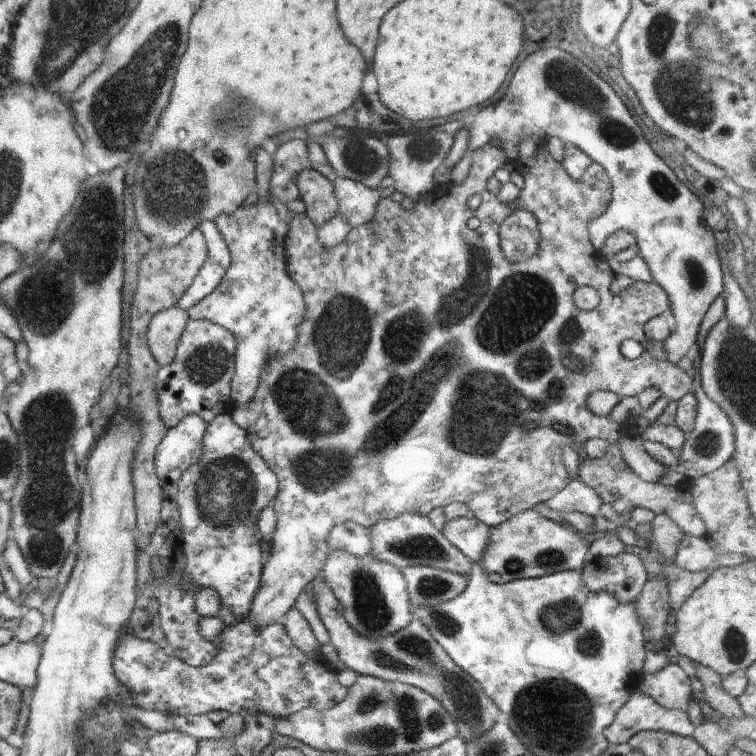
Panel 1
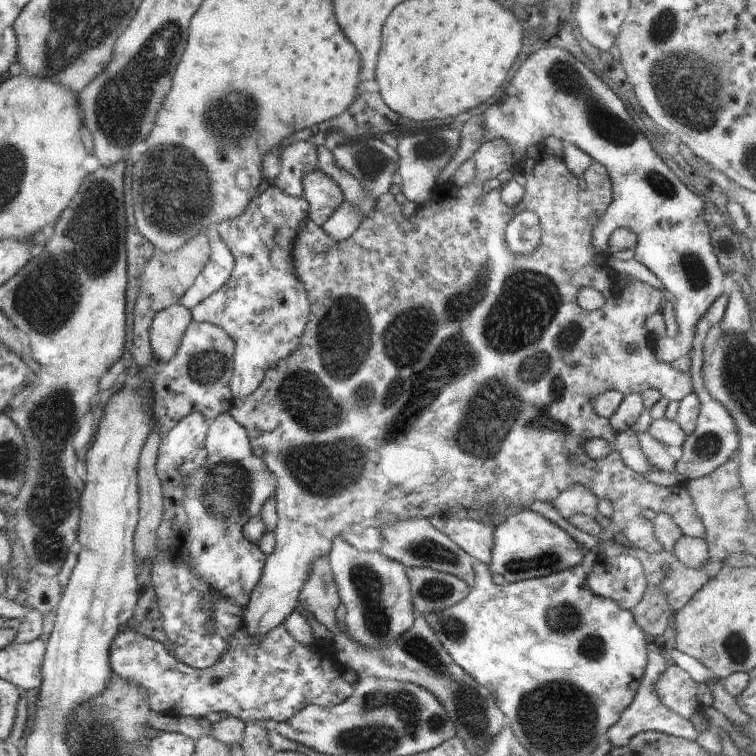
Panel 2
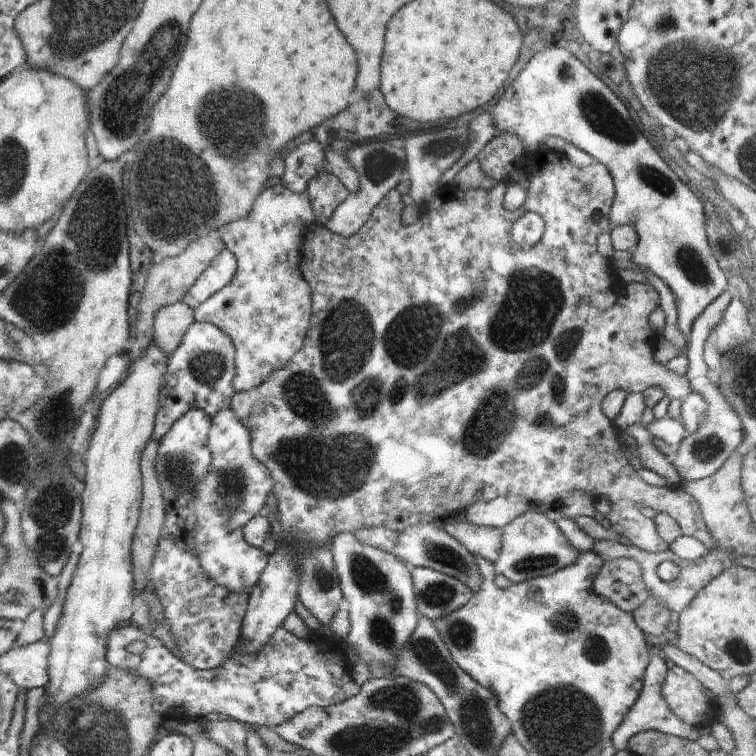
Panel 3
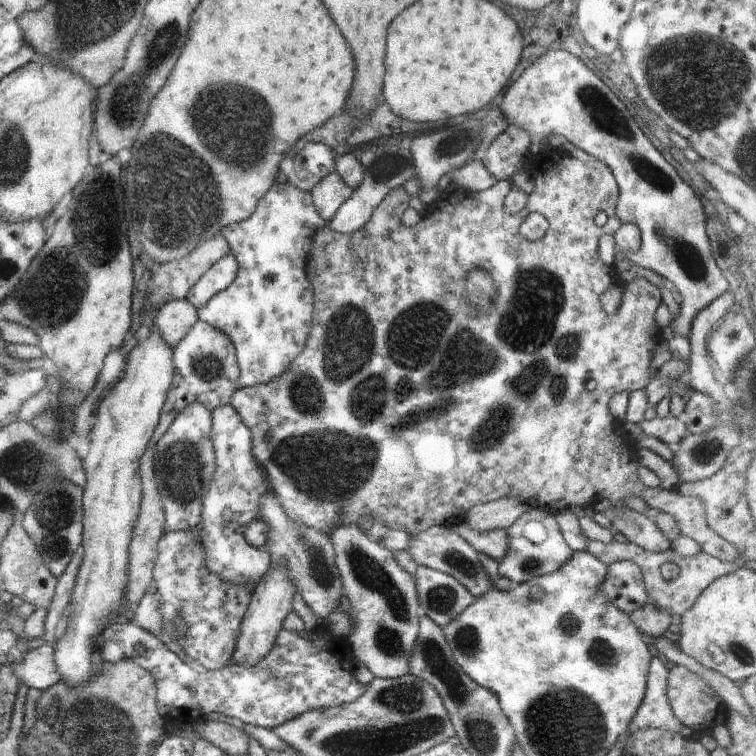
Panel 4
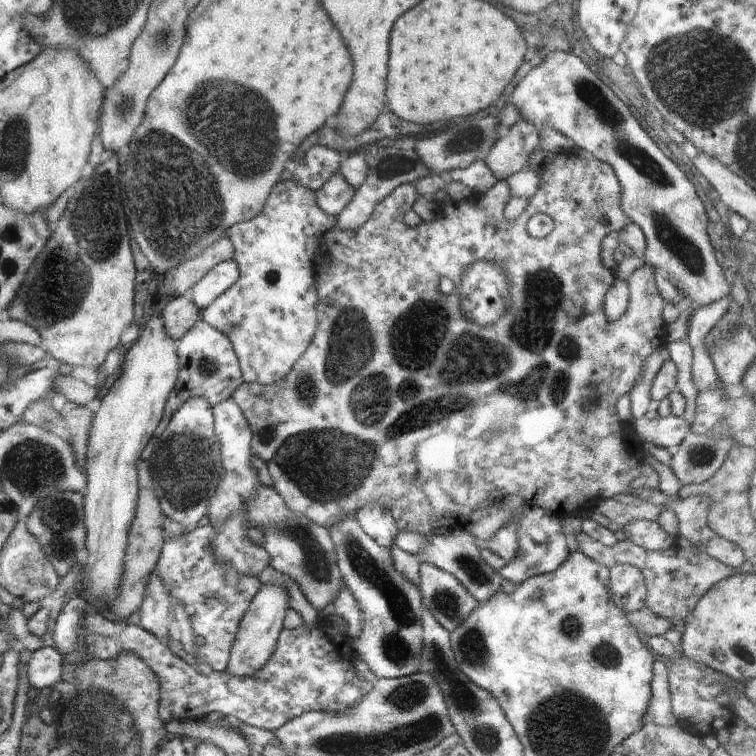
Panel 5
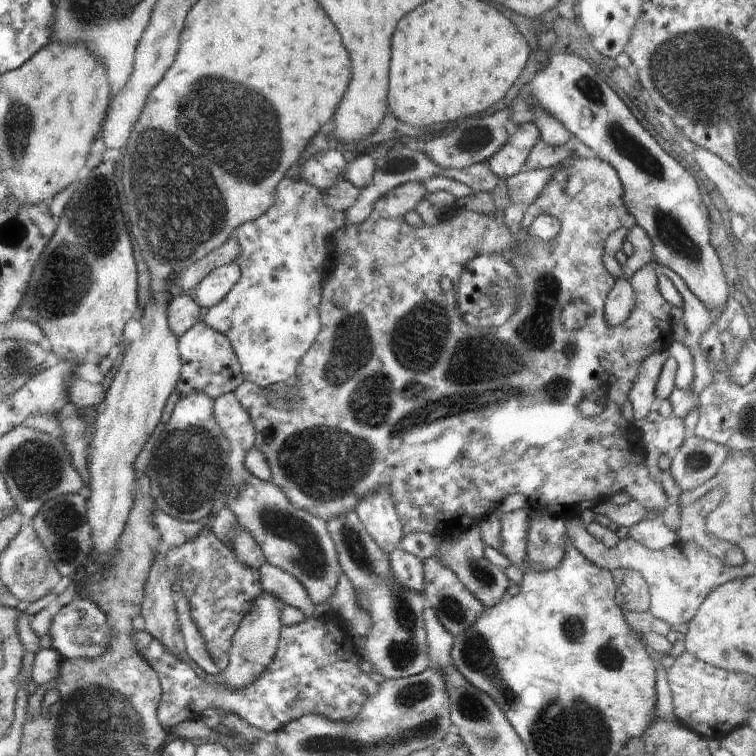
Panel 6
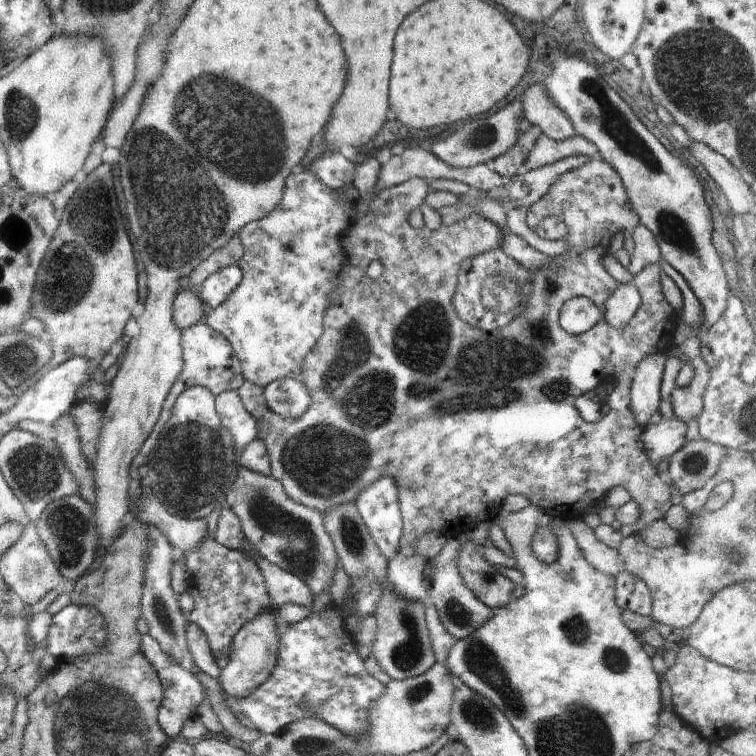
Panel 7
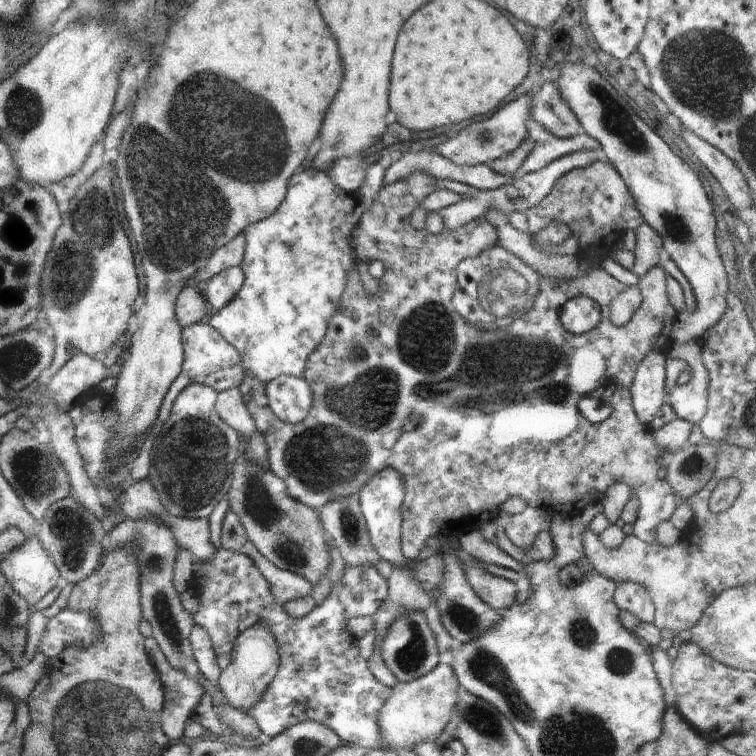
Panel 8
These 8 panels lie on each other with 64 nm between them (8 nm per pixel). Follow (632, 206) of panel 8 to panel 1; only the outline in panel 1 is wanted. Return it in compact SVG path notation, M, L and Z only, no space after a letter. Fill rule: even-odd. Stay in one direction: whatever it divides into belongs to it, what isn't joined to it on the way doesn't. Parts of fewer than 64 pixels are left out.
M528 138L528 140L522 140L518 144L518 160L515 160L514 164L508 162L502 143L497 140L471 151L471 156L472 166L468 178L462 184L447 183L435 186L424 199L420 199L416 203L412 210L406 210L396 200L384 197L377 202L376 214L372 220L353 227L350 234L342 242L336 246L330 246L330 248L324 248L320 244L317 227L326 224L330 218L334 218L339 212L334 186L328 178L312 168L302 170L296 176L296 184L300 190L299 198L306 204L306 212L296 214L292 218L288 236L285 238L285 254L288 276L300 286L306 304L306 314L304 314L303 322L300 323L299 335L296 338L294 348L282 356L274 356L268 360L268 364L262 368L260 384L252 396L252 400L247 404L234 406L230 412L232 420L247 432L248 442L252 445L254 452L257 452L264 459L268 468L271 468L278 478L278 492L272 502L277 523L271 538L270 552L263 564L260 588L252 600L252 606L246 618L250 622L260 623L260 626L276 624L290 608L294 607L300 593L308 584L311 584L326 564L327 556L332 550L328 546L328 536L330 536L332 528L338 524L356 523L363 527L372 528L380 520L390 520L399 514L427 516L434 508L444 508L452 502L460 502L460 504L467 506L480 522L484 522L488 527L498 526L501 522L506 522L509 518L524 512L526 509L540 508L543 502L556 496L571 481L572 478L562 460L563 448L566 447L573 449L579 456L580 464L576 479L593 488L604 503L612 504L618 498L622 498L624 494L630 494L630 504L642 506L642 508L654 512L655 515L667 514L685 535L703 537L706 534L706 525L694 508L690 490L686 490L686 488L680 490L680 486L677 485L667 487L663 484L644 482L640 476L624 464L622 454L620 454L620 438L624 438L625 434L622 434L622 430L626 426L620 426L618 422L612 422L606 417L596 416L587 408L586 400L592 392L614 392L623 399L624 397L635 397L640 392L644 392L648 386L651 386L658 388L669 401L679 401L693 387L690 372L686 372L670 361L654 356L648 351L647 344L650 338L644 334L643 326L648 320L663 315L667 309L670 309L666 292L654 282L647 283L639 279L626 290L620 291L618 295L610 292L610 282L616 273L610 268L607 258L592 246L588 232L588 224L606 210L611 199L611 182L606 171L600 164L593 162L585 170L581 179L574 180L568 175L562 163L556 162L546 152L546 142L542 142L538 138ZM498 168L519 172L524 177L524 188L521 189L520 196L512 204L500 202L497 194L492 194L485 187L486 181L493 176ZM474 194L480 194L481 198L481 204L476 210L469 208L467 204L468 199ZM518 209L527 210L537 218L541 240L539 241L538 252L534 256L528 260L512 262L506 258L500 246L498 230L500 230L502 222ZM472 216L476 216L480 220L478 228L474 230L468 228L468 220ZM583 286L592 287L598 292L598 296L600 296L598 308L585 311L576 306L573 300L574 291ZM628 339L636 340L642 345L643 352L639 358L631 360L620 353L620 344ZM569 355L574 355L574 358L578 358L582 362L582 367L578 368L578 372L574 372L564 364L563 361L568 359ZM591 438L600 438L600 440L610 444L608 452L602 458L589 458L584 452L584 444Z

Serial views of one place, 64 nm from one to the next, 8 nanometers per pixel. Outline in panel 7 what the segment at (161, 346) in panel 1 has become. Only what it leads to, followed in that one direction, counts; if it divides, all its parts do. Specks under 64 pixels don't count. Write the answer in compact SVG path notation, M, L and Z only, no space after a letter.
M184 286L175 296L172 305L174 324L182 330L204 320L209 309L189 287Z

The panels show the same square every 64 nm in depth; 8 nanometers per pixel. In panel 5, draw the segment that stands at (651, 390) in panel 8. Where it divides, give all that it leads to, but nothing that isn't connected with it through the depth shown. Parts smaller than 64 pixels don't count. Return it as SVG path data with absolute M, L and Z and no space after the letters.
M658 347L646 358L643 368L643 378L629 392L631 402L631 416L629 421L633 422L633 420L644 417L644 414L649 410L652 381L662 367L663 362L666 362L668 359L670 359L670 352L668 352L667 347Z

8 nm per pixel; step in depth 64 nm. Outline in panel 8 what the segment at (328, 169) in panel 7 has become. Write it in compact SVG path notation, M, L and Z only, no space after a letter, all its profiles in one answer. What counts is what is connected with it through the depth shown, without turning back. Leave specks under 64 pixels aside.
M360 157L340 158L332 163L327 174L336 186L340 186L346 191L358 191L364 182L366 168L368 168L368 164L363 162Z

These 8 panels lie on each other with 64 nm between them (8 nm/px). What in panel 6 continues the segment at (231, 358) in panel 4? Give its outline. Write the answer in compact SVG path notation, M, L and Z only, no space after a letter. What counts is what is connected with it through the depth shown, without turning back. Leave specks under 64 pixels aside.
M202 319L194 323L182 336L179 336L178 350L182 360L180 378L176 382L174 392L170 394L166 401L162 418L156 425L156 430L150 435L146 444L144 444L144 448L142 448L142 452L136 458L136 462L134 462L136 480L145 474L146 466L150 462L150 456L152 456L152 450L156 446L157 438L164 430L168 419L171 417L171 412L174 410L174 406L178 404L180 398L188 396L190 392L206 392L215 401L219 396L233 393L244 381L238 357L234 348L232 348L231 342L221 332L212 330Z

